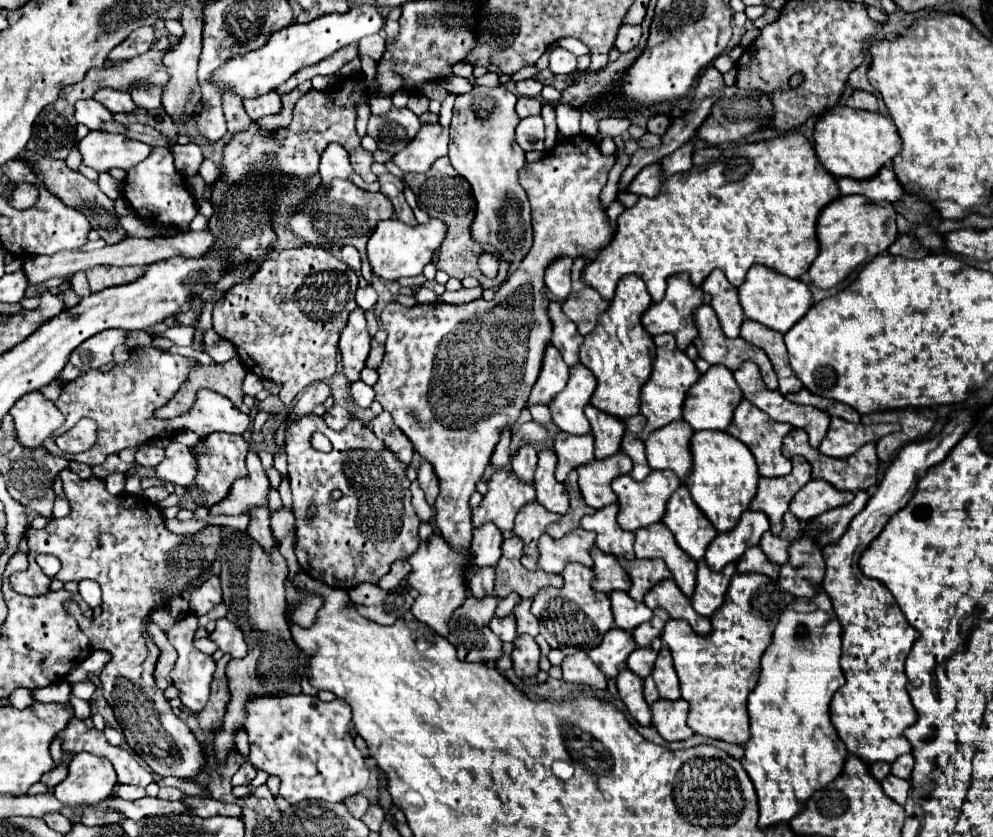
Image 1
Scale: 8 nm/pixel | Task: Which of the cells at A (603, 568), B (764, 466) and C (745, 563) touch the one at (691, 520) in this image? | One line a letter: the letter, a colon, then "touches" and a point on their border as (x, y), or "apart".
A: apart
B: apart
C: apart

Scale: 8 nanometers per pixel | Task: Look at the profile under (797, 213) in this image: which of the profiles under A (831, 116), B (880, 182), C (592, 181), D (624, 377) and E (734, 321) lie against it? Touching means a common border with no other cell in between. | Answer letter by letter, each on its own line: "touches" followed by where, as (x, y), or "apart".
A: touches (820, 163)
B: touches (837, 186)
C: touches (604, 247)
D: touches (640, 278)
E: touches (725, 277)

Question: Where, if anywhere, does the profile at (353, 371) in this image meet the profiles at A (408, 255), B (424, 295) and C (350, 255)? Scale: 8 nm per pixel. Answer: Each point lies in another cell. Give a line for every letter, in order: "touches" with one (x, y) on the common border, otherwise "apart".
A: apart
B: apart
C: apart

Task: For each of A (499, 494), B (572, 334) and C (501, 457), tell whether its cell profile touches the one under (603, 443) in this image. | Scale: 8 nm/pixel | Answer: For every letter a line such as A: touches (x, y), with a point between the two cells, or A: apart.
A: apart
B: apart
C: apart

